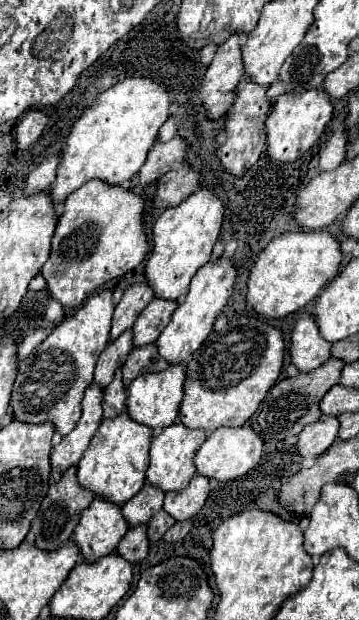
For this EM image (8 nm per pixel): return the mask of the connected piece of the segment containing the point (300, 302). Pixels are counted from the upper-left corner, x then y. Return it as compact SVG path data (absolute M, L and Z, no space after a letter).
M286 232L272 240L250 270L246 302L258 316L284 318L304 308L338 274L340 244L328 232Z

